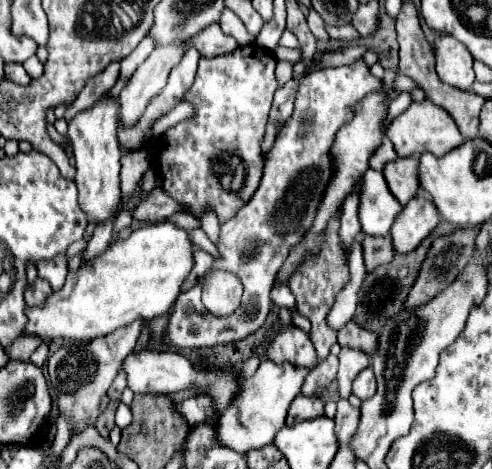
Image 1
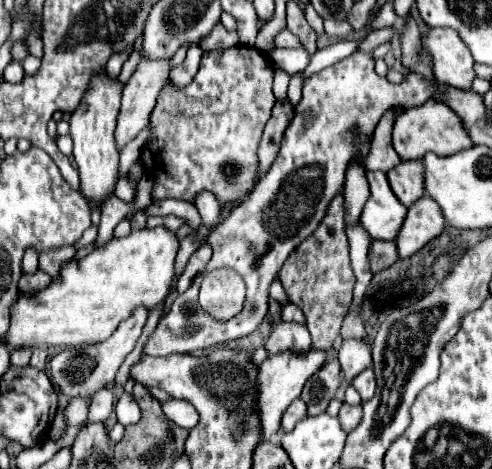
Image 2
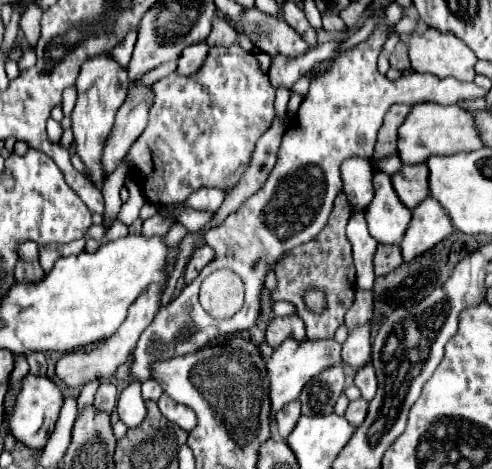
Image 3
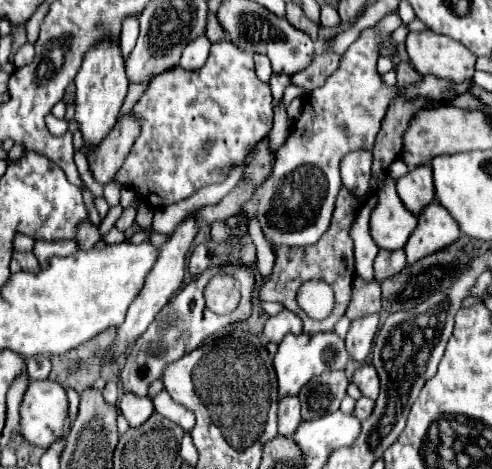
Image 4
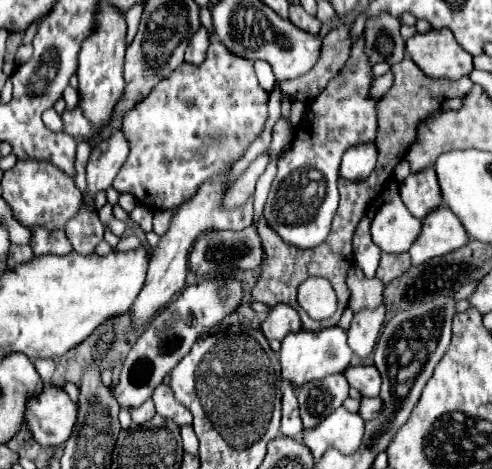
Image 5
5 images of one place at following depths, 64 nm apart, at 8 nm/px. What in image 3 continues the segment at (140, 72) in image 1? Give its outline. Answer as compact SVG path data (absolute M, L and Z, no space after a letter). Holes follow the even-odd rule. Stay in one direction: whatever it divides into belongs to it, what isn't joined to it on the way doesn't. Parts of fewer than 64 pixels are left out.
M130 86L126 104L122 104L116 116L116 124L104 144L102 170L106 176L122 164L128 148L136 142L140 132L144 132L148 124L148 100L150 86Z

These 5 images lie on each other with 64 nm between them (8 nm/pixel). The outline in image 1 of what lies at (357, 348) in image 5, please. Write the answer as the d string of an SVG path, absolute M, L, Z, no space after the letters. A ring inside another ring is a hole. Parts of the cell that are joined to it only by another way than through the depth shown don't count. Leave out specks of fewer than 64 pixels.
M342 348L340 354L340 370L338 370L338 386L340 386L340 396L342 398L348 398L348 394L352 392L352 382L354 378L364 370L368 368L370 364L370 356L362 350L356 350L356 348Z

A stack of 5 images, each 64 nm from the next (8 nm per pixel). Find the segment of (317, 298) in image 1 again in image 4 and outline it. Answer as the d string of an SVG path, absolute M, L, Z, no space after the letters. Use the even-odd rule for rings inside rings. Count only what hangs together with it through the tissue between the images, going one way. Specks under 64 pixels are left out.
M346 186L340 188L338 200L336 200L336 210L332 216L332 224L328 228L328 232L320 238L318 244L306 246L306 248L288 248L288 246L278 246L274 252L276 262L274 262L274 272L264 278L258 294L262 302L280 302L284 304L284 308L288 308L290 312L296 312L302 322L304 322L304 332L306 334L316 334L316 332L330 332L334 330L336 322L344 316L348 304L350 304L350 294L352 294L352 276L354 276L354 254L352 254L352 238L350 238L350 226L356 220L356 214L362 206L362 200L356 198ZM306 280L324 280L332 286L334 294L336 294L336 306L332 310L332 314L322 320L316 322L310 316L306 316L306 312L298 306L296 302L296 292L298 288L306 282Z

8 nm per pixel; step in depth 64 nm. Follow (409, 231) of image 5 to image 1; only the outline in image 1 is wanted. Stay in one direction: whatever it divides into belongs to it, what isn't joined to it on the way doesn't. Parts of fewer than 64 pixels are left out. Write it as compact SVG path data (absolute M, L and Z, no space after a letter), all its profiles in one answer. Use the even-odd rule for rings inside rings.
M366 170L362 178L362 200L360 200L360 224L362 232L370 236L388 236L402 206L388 190L382 172Z

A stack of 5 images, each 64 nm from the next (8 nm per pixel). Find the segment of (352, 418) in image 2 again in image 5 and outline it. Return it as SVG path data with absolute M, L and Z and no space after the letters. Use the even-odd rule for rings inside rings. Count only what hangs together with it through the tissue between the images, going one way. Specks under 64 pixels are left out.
M362 398L362 406L360 406L360 416L364 416L364 420L374 420L378 418L378 414L382 412L384 402L382 398Z

